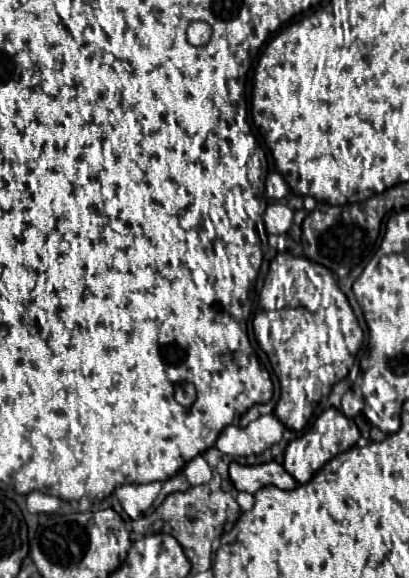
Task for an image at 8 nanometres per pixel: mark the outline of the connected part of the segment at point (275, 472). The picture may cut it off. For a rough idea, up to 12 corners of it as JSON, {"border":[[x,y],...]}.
{"border":[[276,461],[230,465],[238,491],[264,485],[294,489],[296,479]]}

